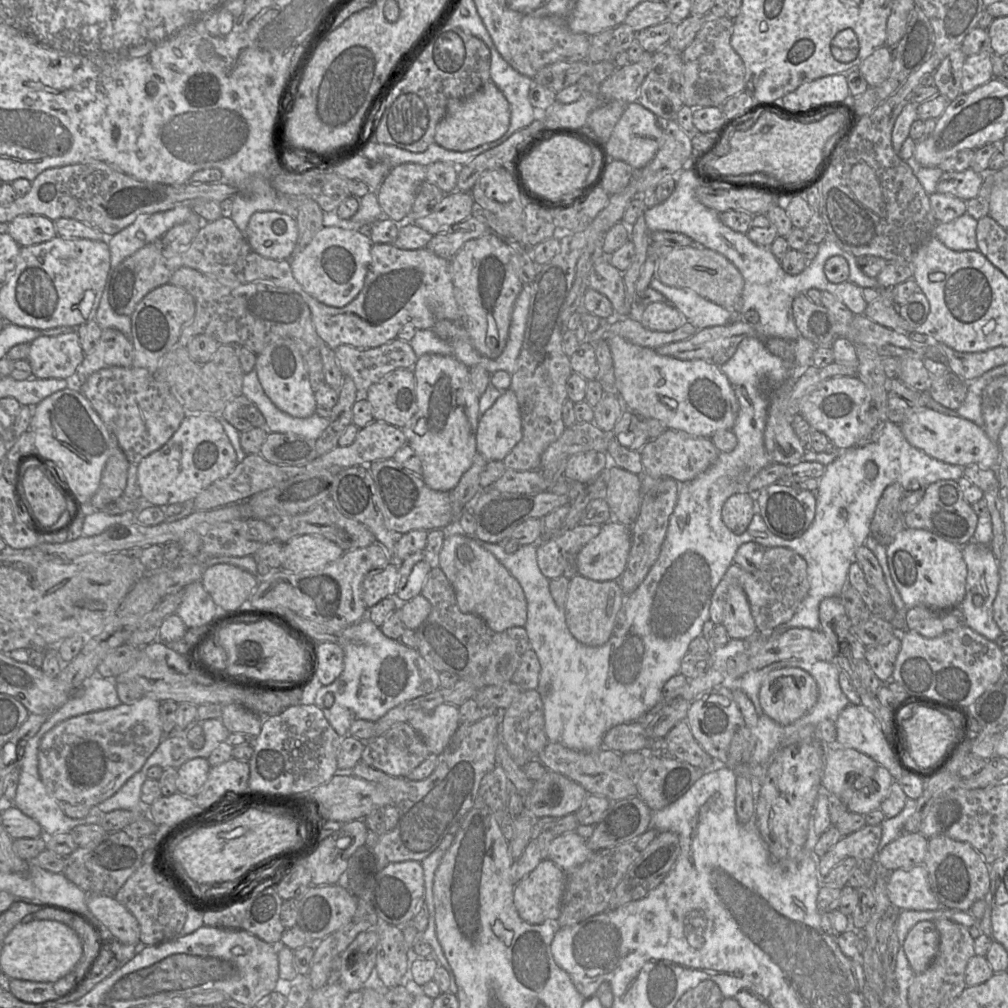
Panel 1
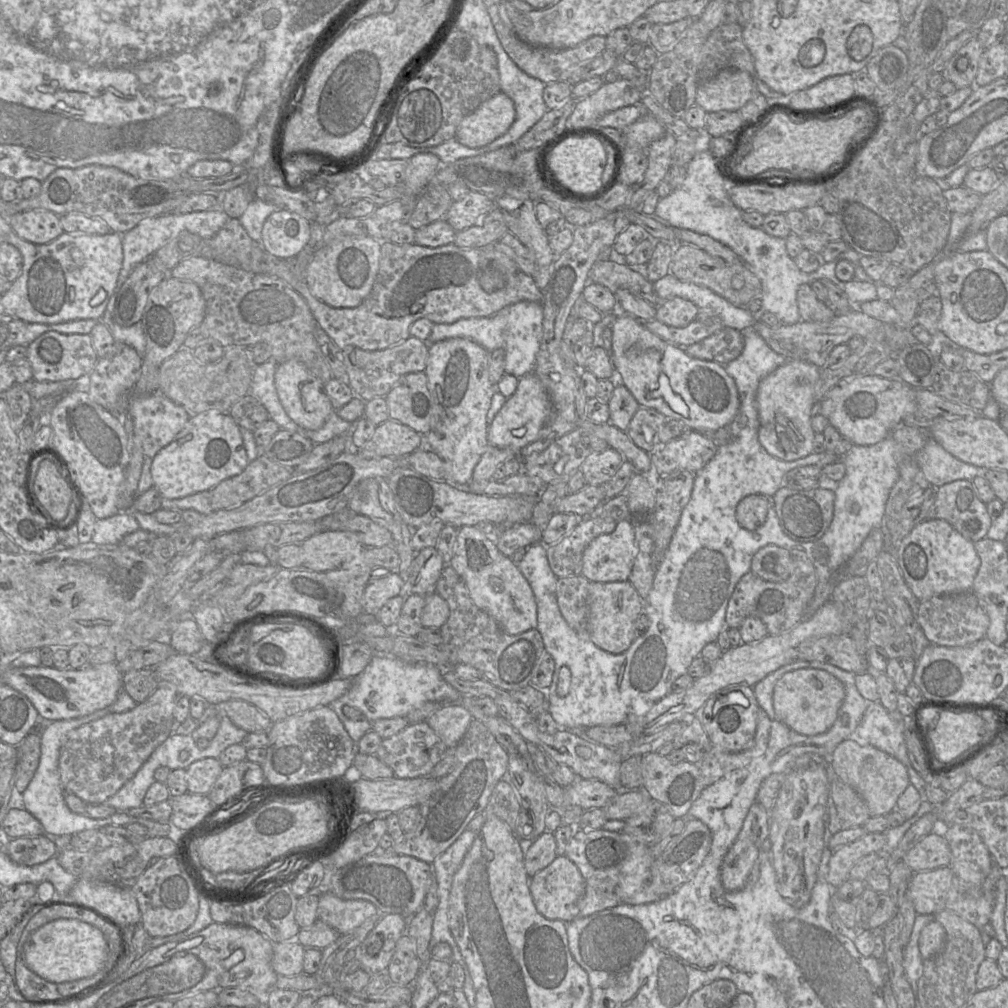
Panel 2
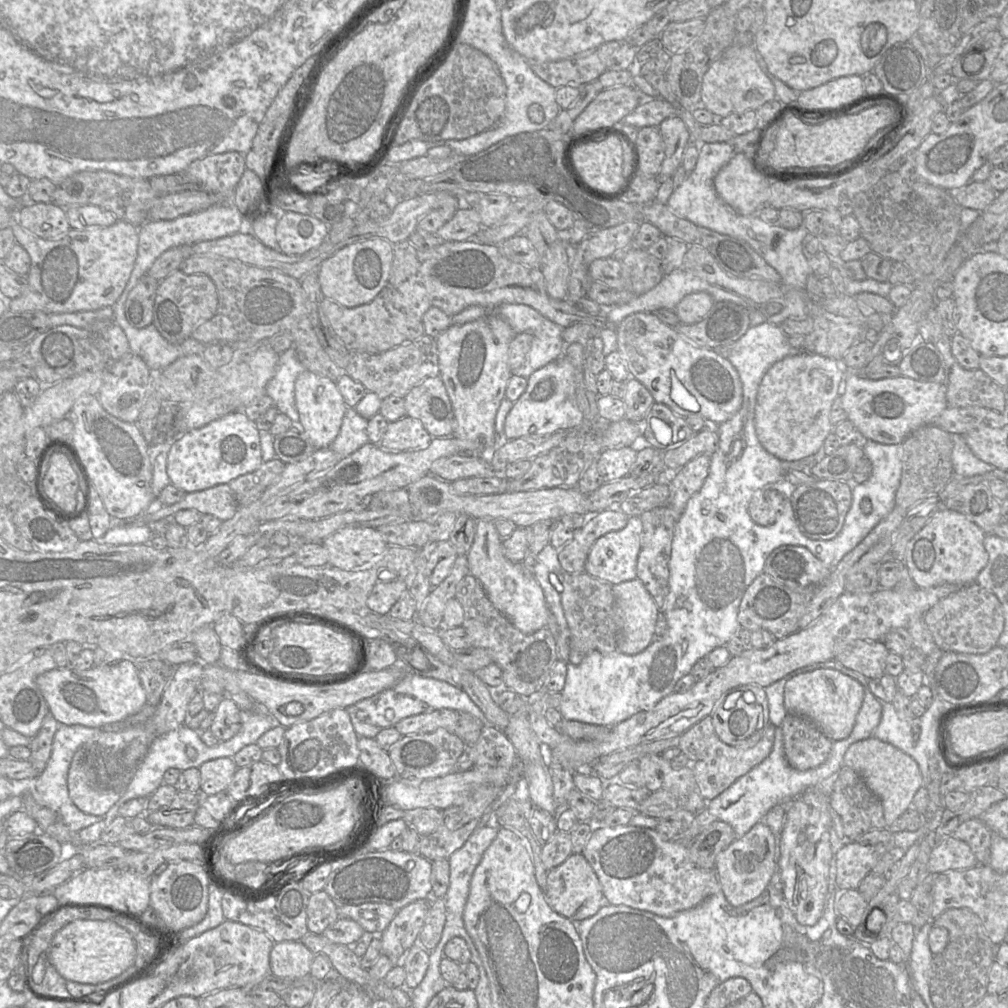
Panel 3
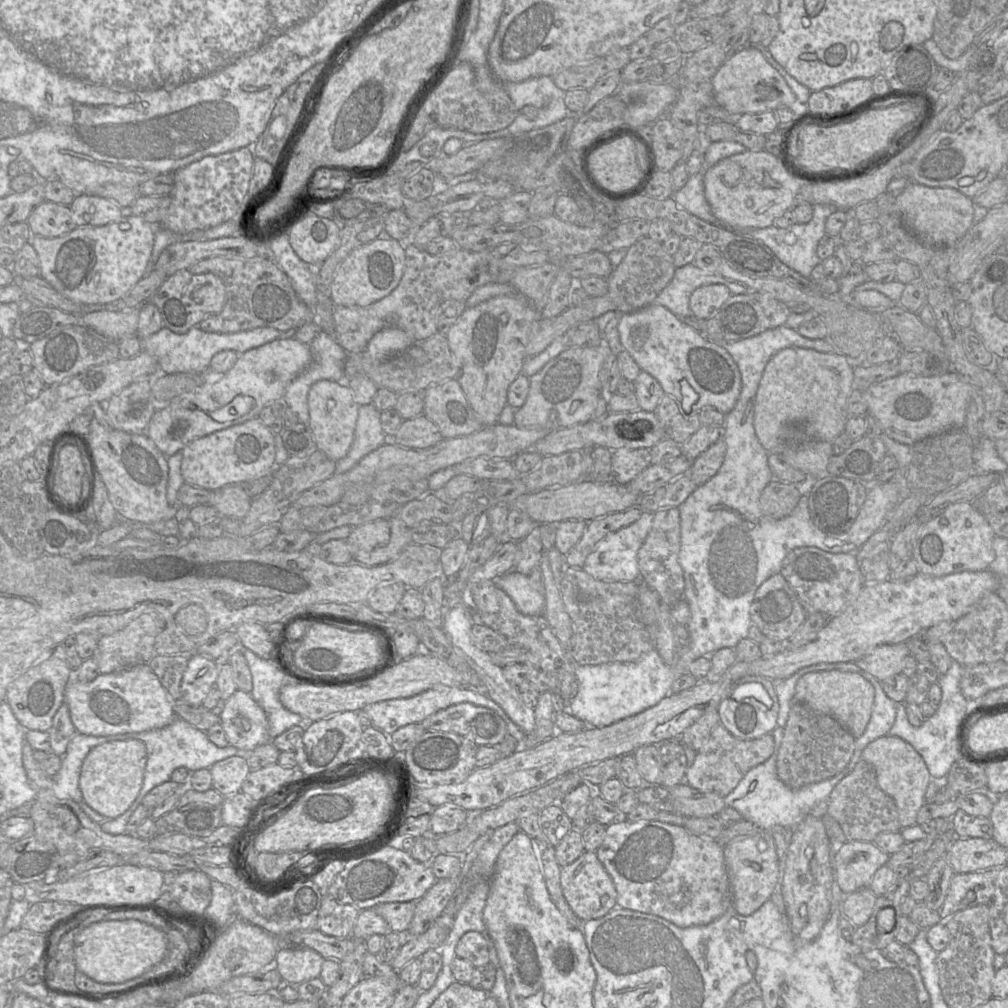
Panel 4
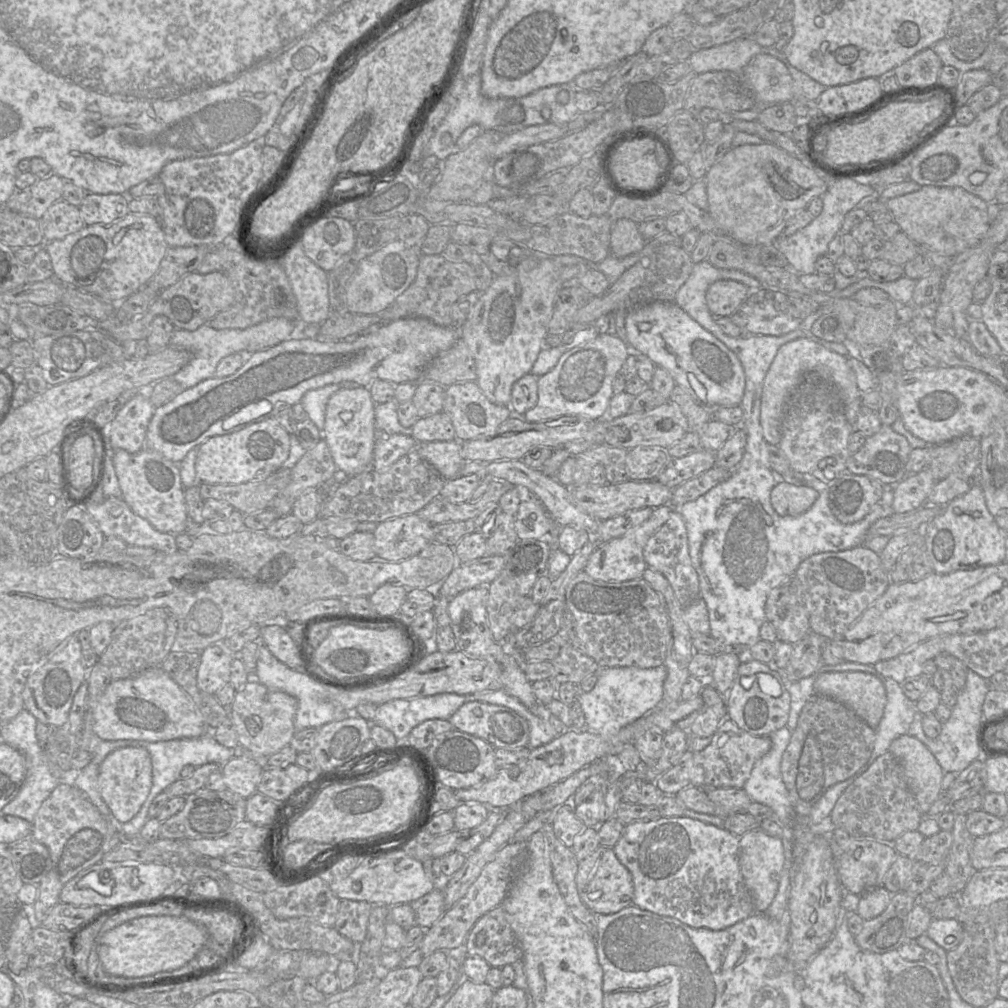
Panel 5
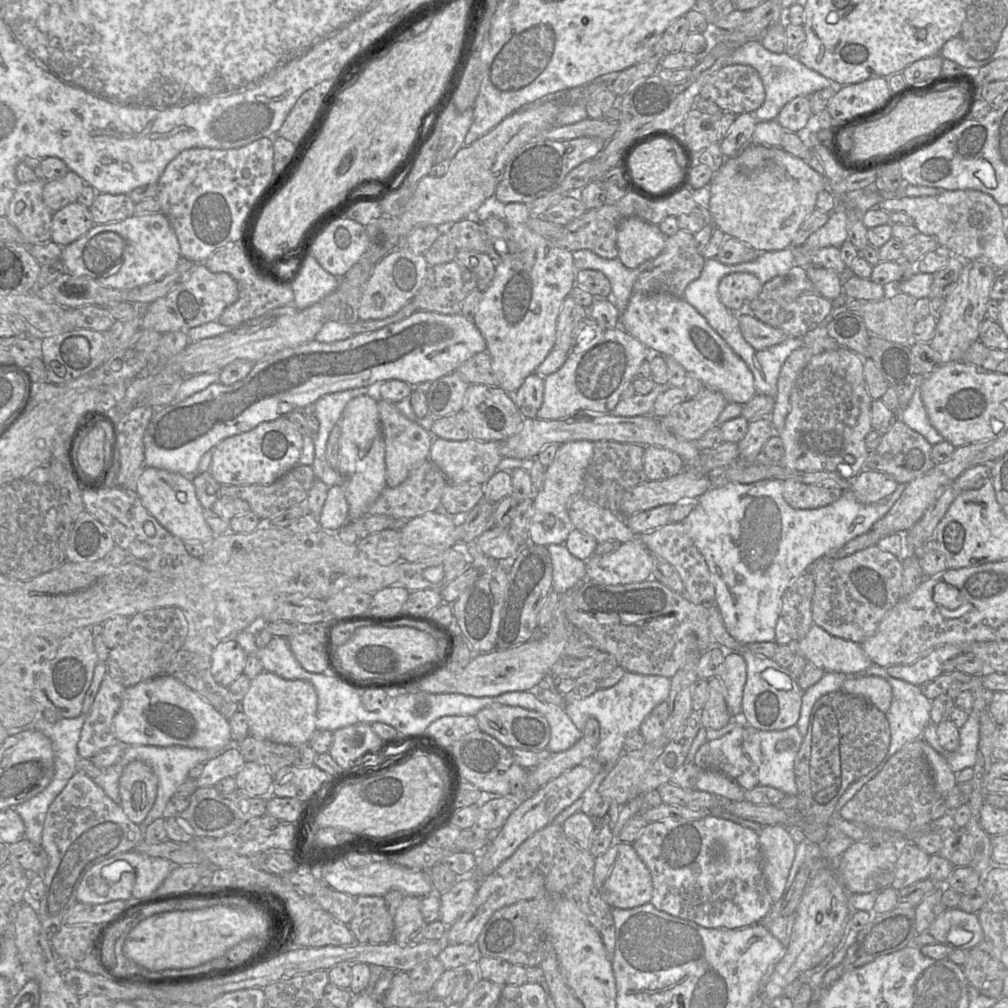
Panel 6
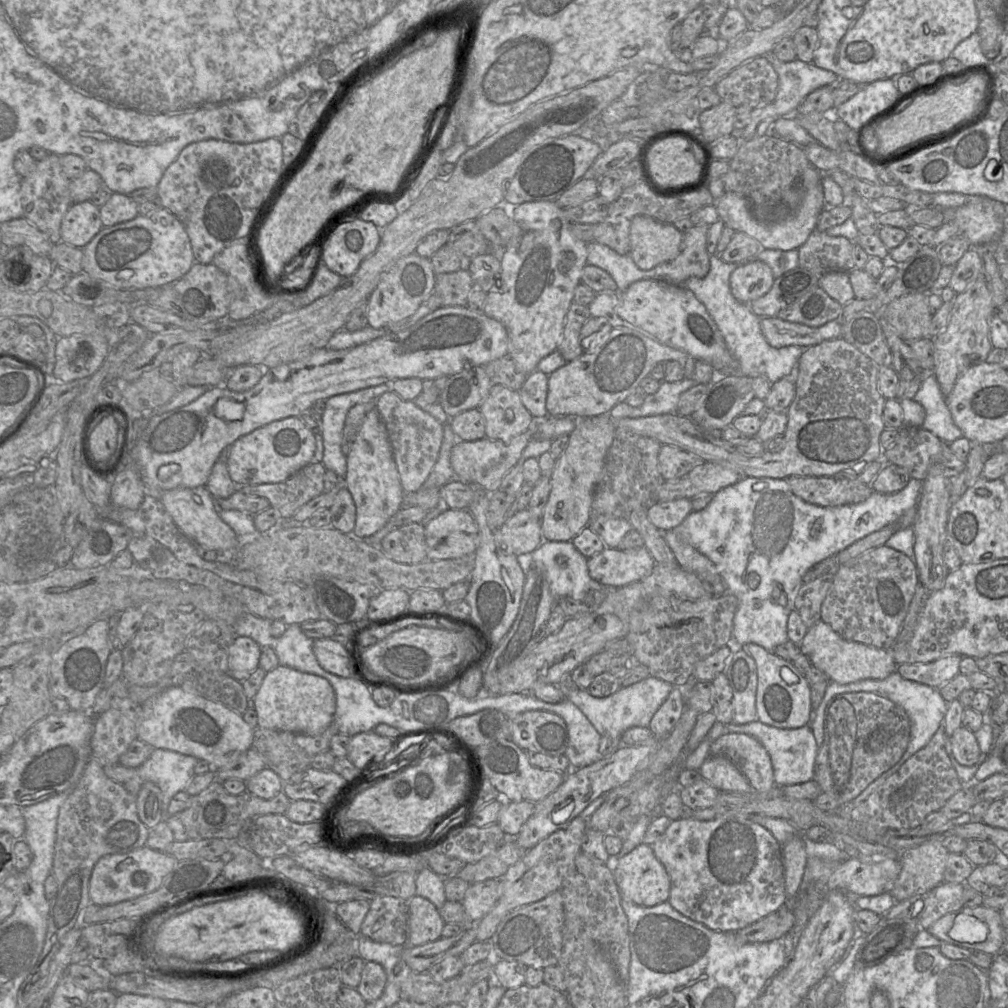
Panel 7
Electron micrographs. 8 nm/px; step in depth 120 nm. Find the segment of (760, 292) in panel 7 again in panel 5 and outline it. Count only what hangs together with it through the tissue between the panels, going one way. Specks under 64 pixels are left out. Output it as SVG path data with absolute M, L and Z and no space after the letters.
M717 280L706 291L706 304L714 317L730 316L745 301L750 289L735 280Z

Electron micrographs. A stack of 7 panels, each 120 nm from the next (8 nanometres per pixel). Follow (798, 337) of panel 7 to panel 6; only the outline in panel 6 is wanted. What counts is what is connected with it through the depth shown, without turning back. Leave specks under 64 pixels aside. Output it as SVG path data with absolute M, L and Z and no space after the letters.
M737 313L737 319L744 339L755 350L777 345L788 338L781 330L763 323L750 313Z

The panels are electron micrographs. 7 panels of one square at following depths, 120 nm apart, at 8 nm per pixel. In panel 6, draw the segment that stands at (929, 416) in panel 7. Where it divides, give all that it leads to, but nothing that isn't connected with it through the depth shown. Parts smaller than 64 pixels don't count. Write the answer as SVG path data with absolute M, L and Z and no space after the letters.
M919 387L915 390L908 405L901 411L901 420L908 427L923 435L932 445L945 441L929 420Z

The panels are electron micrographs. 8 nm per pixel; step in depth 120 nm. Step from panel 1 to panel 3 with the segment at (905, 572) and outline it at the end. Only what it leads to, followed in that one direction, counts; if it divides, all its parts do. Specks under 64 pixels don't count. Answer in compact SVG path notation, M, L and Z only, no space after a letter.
M942 508L908 542L904 564L914 584L920 588L945 583L970 585L988 563L989 556L983 544L985 536L986 533L965 515Z

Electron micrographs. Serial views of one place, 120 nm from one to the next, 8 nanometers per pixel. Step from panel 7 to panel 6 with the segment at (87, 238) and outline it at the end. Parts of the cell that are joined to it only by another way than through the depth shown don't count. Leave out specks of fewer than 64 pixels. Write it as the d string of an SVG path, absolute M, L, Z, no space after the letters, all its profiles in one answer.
M73 202L52 216L51 241L64 247L86 234L94 226L88 207Z

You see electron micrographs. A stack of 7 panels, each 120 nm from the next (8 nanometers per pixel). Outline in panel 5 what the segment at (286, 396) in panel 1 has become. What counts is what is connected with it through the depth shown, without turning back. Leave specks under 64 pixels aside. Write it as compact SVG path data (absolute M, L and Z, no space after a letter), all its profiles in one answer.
M366 388L339 390L327 402L322 439L326 441L337 469L347 478L372 470L377 431L375 406Z

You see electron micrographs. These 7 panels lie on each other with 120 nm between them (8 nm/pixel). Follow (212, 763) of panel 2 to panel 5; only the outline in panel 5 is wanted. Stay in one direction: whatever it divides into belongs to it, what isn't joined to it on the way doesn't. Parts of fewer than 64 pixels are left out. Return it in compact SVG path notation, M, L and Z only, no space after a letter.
M237 757L221 765L220 770L226 789L245 799L257 792L263 771L263 767L254 760Z

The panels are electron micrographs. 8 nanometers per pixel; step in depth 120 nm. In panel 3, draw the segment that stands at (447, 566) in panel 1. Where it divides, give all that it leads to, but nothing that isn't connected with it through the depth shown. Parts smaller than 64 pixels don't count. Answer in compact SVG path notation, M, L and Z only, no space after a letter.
M477 520L473 544L466 554L470 574L480 582L493 606L519 631L532 634L548 628L550 612L542 588L521 563L513 563L504 556L501 542L493 520Z

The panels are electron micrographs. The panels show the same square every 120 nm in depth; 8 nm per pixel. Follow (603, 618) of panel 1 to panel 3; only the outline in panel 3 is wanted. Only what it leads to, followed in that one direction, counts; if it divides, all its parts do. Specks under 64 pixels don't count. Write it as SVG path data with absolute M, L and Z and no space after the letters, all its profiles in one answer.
M637 578L613 585L612 591L615 599L616 624L619 631L617 651L626 655L636 655L645 650L653 641L660 609Z

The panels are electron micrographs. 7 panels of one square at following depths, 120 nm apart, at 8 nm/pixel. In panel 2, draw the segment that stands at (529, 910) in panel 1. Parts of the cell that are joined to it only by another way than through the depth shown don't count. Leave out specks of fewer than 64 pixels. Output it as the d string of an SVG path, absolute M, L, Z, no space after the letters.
M557 856L545 869L536 873L529 889L537 911L549 920L570 923L579 916L579 902L586 891L586 881L577 866L566 856Z

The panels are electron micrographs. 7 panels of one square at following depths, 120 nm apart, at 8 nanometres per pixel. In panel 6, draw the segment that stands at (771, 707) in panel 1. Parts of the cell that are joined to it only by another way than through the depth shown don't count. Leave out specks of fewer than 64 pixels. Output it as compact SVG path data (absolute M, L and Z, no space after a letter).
M881 677L848 678L842 683L841 691L865 698L885 714L890 709L892 687Z

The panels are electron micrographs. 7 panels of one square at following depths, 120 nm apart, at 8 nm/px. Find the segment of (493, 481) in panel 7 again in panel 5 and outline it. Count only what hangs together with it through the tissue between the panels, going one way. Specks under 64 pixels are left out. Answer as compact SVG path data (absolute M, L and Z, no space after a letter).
M455 439L448 442L418 443L415 451L432 465L445 480L456 478L466 461L461 456L462 442Z

